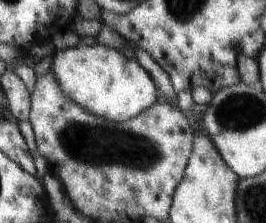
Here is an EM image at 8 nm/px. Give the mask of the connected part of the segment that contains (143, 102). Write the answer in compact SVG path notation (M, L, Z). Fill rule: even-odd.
M82 42L73 48L55 50L52 56L50 71L56 75L61 89L72 101L96 117L111 122L125 122L140 116L158 99L156 85L136 61L130 61L121 52L98 42L95 45Z

